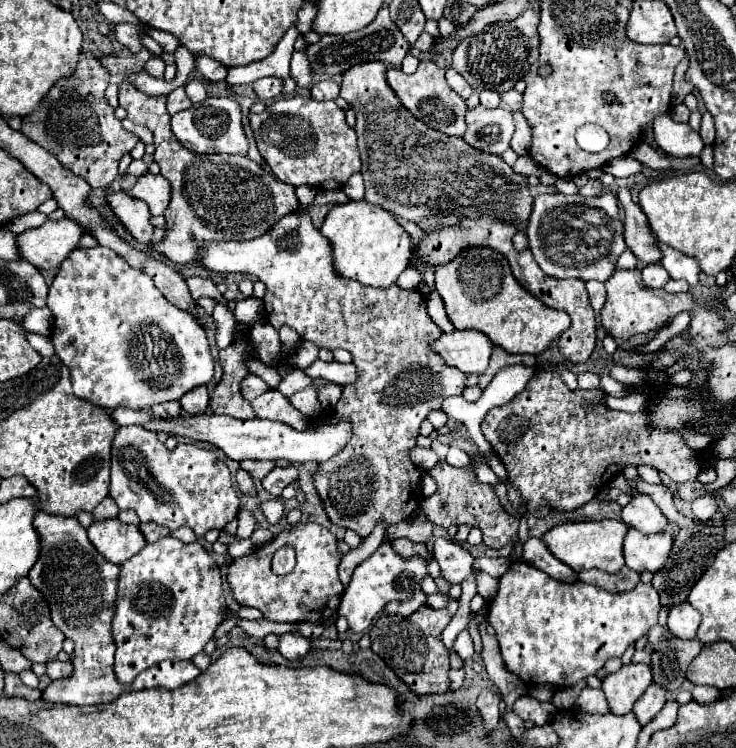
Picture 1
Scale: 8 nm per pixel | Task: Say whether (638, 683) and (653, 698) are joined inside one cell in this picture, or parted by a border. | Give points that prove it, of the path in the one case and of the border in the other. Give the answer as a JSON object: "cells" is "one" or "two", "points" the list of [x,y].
{"cells":"two","points":[[632,712],[632,709],[634,708],[636,701],[638,701],[638,699],[648,690],[648,687],[653,682]]}

